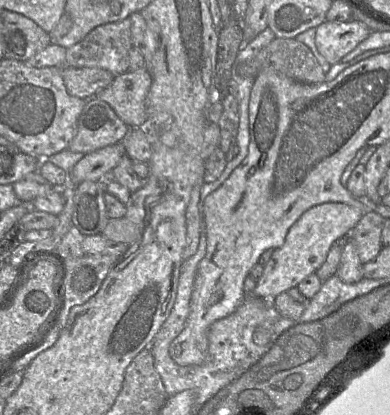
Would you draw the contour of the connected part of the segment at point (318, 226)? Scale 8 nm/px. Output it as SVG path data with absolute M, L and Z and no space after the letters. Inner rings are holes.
M337 202L323 203L305 211L289 229L284 244L274 250L264 266L261 277L256 281L253 296L274 299L315 273L326 260L332 244L339 238L348 236L362 215L361 210Z

